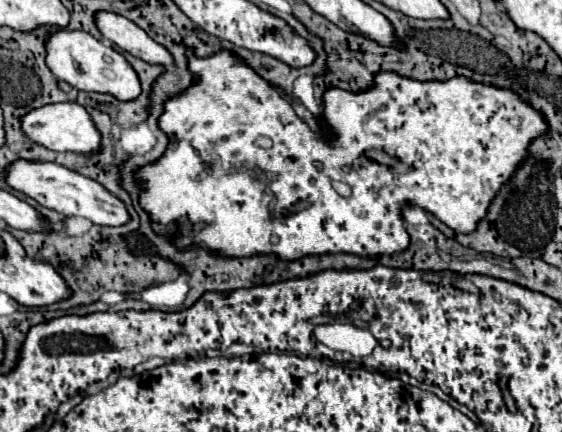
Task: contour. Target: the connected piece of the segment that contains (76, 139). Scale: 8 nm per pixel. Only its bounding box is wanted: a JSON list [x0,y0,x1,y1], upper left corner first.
[20,102,100,154]

